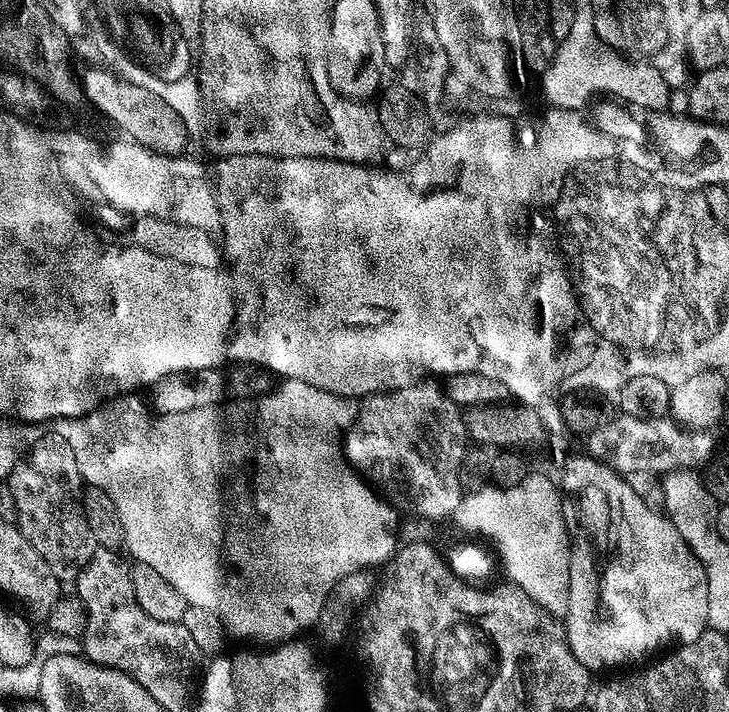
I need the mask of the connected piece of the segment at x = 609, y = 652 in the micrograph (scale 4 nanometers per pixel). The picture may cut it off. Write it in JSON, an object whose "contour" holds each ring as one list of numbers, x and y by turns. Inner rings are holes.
{"contour":[[616,490,612,495,612,516,616,516,616,532,620,532,620,536,616,536,616,556,612,556,612,560,604,560,604,556,600,556,600,560,592,560,592,556,588,556,588,560,576,560,576,564,568,564,566,635,574,658,578,658,578,662,582,662,585,670,616,668,622,664,640,660,646,654,652,653,654,649,670,642,679,645,690,643,707,629,709,602,708,583,704,577,704,568,697,562,696,555,686,546,686,542,676,532,676,528,669,523,667,516,661,514,657,509,649,508,647,503,643,499,639,500,634,493,623,493,620,490]]}

